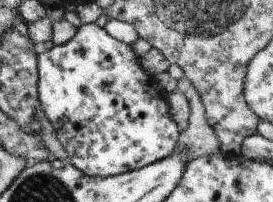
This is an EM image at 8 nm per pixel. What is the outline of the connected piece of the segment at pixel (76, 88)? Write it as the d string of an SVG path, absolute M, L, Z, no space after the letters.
M94 22L80 24L76 28L74 37L66 43L52 46L50 49L36 55L37 69L37 101L40 105L44 116L52 125L52 129L56 135L56 139L66 151L67 161L76 167L78 171L82 171L84 175L94 177L114 176L124 172L143 168L145 165L154 163L164 159L176 145L179 131L176 124L170 119L168 104L165 93L160 89L156 79L138 65L137 56L134 55L129 45L110 37L104 28L97 26Z

